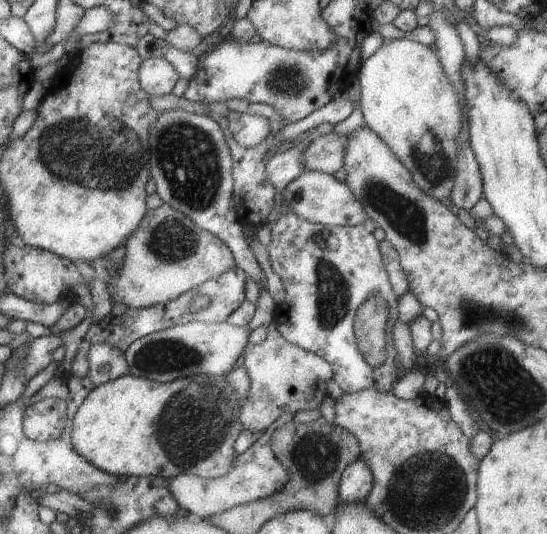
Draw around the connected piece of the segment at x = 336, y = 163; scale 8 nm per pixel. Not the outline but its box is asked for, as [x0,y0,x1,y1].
[302,133,346,174]

